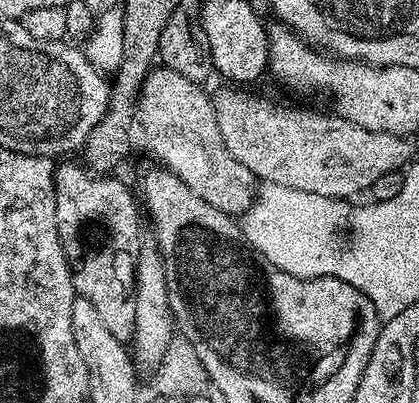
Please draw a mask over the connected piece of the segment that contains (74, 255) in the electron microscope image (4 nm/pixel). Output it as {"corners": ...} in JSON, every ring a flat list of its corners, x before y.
{"corners":[[65,162,61,166,60,163,53,172,59,240,69,262,76,297,91,300,111,336,129,344,137,332,134,297,137,295,141,222,143,226,139,202,134,191,132,194,119,179,82,166,73,162]]}

